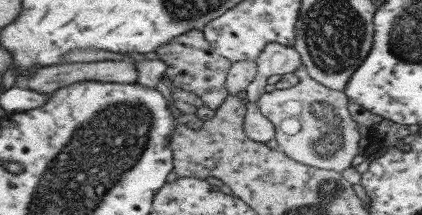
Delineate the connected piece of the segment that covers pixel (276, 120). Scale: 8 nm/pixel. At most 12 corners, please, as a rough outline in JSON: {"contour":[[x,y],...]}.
{"contour":[[311,79],[264,92],[276,149],[340,174],[360,139],[343,91]]}

